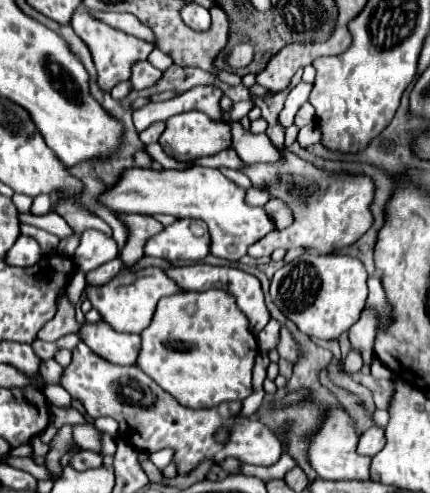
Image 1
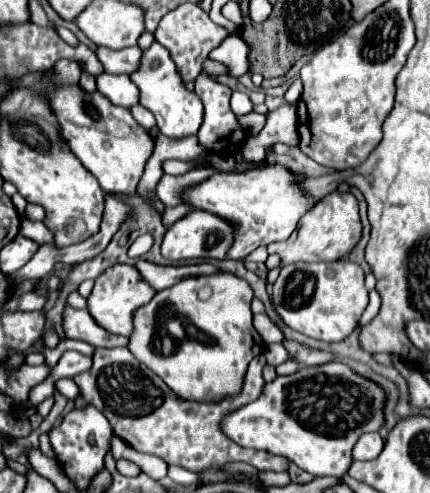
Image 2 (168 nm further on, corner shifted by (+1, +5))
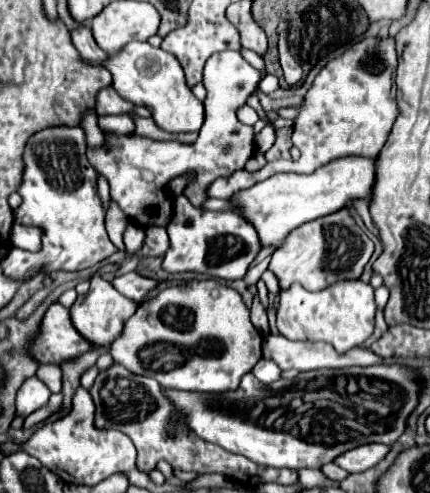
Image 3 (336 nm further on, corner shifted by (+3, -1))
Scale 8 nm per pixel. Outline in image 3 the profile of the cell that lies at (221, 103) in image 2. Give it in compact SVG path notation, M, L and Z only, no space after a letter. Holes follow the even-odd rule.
M217 52L213 54L203 70L203 84L207 88L204 123L199 138L193 144L181 142L159 142L145 136L117 136L107 134L107 144L99 150L89 148L87 156L97 174L103 174L111 186L111 198L119 208L139 226L167 226L173 218L173 200L167 196L167 184L183 174L193 172L195 176L185 186L183 194L195 208L201 208L209 198L207 188L217 178L227 178L237 170L243 170L247 160L255 152L253 128L237 120L237 110L247 102L251 92L257 88L259 72L243 60L239 52Z

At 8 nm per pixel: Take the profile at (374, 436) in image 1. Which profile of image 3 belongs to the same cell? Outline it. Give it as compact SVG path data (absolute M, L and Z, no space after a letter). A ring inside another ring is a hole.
M387 444L357 446L357 448L341 454L339 458L335 458L335 464L341 466L343 470L347 470L349 474L365 472L365 470L373 468L377 462L381 462L389 450L391 450L391 446L387 446Z

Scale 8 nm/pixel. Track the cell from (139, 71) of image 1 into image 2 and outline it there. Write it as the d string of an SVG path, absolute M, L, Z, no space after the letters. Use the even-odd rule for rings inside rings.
M131 46L125 50L109 50L109 48L97 48L97 58L101 60L105 72L109 74L133 74L137 72L137 66L141 66L141 48Z

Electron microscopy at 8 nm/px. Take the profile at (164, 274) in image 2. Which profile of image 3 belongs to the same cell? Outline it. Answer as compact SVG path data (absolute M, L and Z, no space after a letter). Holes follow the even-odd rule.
M129 272L129 274L123 274L119 278L115 278L111 282L115 286L115 290L119 290L123 296L131 298L133 302L141 304L145 300L145 296L159 284L157 280L151 280L151 278L145 278L137 272Z

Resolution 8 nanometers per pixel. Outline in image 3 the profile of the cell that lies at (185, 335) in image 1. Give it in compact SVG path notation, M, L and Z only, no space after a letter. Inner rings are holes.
M191 280L141 302L109 354L133 374L155 378L161 388L227 392L239 388L243 374L261 360L261 342L263 334L251 324L249 308L237 290L217 280Z

